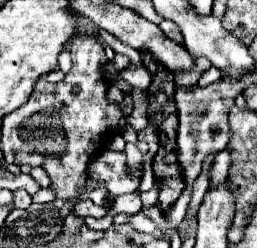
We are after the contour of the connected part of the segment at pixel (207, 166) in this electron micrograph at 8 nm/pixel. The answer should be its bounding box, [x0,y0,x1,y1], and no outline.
[178,155,215,230]

